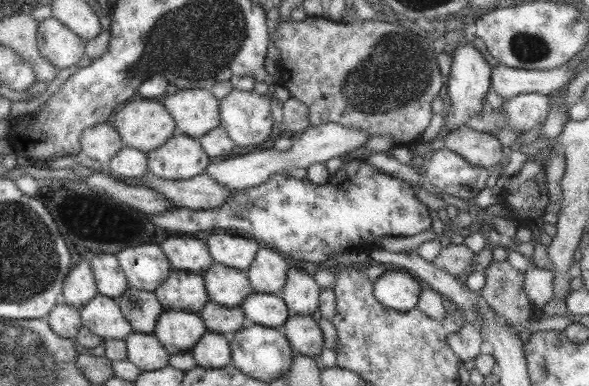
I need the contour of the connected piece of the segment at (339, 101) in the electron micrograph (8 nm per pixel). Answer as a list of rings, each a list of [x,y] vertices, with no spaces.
[[[322,16],[306,17],[302,21],[287,18],[275,23],[276,28],[268,30],[268,39],[279,51],[279,85],[289,92],[290,98],[305,104],[309,126],[339,123],[367,133],[368,138],[389,137],[406,147],[419,143],[421,133],[431,120],[430,103],[445,82],[435,61],[437,53],[427,45],[427,41],[431,43],[431,37],[410,31],[401,20],[389,23],[380,17],[365,21],[356,18],[351,24]]]

